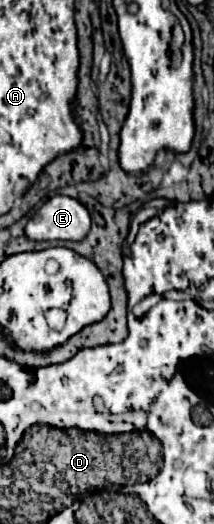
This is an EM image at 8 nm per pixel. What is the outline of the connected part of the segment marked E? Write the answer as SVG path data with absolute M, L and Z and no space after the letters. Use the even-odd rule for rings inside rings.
M69 196L49 198L27 222L25 234L31 240L83 240L91 230L87 208Z

